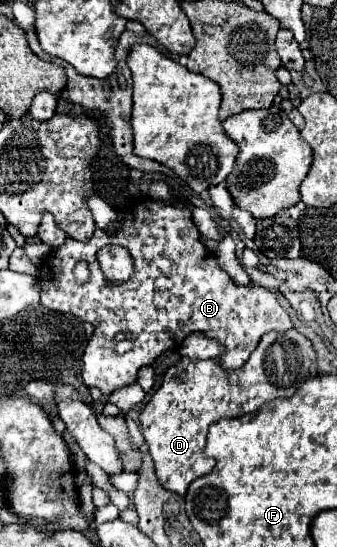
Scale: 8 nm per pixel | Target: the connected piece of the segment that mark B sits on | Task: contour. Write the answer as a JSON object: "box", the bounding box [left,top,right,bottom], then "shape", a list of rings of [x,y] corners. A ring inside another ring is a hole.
{"box":[40,200,292,394],"shape":[[[160,200],[140,202],[140,204],[136,204],[136,206],[128,208],[128,210],[124,210],[124,222],[122,222],[122,226],[120,226],[120,230],[118,230],[116,234],[108,234],[108,232],[96,228],[96,232],[94,232],[94,236],[92,236],[90,242],[78,242],[78,240],[68,238],[66,244],[60,246],[58,250],[54,250],[54,252],[48,256],[48,260],[42,264],[40,288],[42,288],[42,306],[46,306],[46,308],[50,308],[50,310],[54,310],[54,312],[72,314],[72,316],[76,316],[76,318],[80,318],[80,320],[84,320],[84,322],[90,322],[90,324],[98,324],[98,326],[94,326],[94,334],[92,334],[92,338],[90,338],[90,342],[88,342],[88,346],[86,346],[86,356],[82,358],[82,360],[84,360],[82,376],[84,376],[84,384],[86,384],[86,386],[96,386],[96,388],[102,390],[102,394],[112,394],[112,392],[118,390],[120,386],[134,384],[134,382],[136,382],[136,374],[138,374],[138,370],[140,370],[142,366],[150,366],[150,364],[155,362],[166,350],[178,348],[184,338],[186,338],[188,334],[192,334],[192,332],[204,332],[208,338],[218,340],[218,342],[226,348],[224,358],[220,358],[218,362],[222,364],[224,370],[236,370],[236,368],[240,368],[240,366],[248,360],[248,356],[256,350],[260,338],[262,338],[266,332],[272,332],[272,330],[276,330],[276,332],[286,332],[286,330],[292,328],[292,320],[290,320],[288,312],[280,306],[278,298],[276,298],[268,288],[264,288],[264,286],[260,286],[260,284],[256,284],[256,282],[250,282],[248,286],[238,286],[238,284],[228,276],[228,272],[224,272],[224,270],[220,268],[216,256],[214,256],[212,252],[208,252],[206,246],[200,242],[200,232],[198,232],[198,228],[194,226],[192,214],[188,212],[186,206],[182,206],[182,204],[166,204],[166,202],[160,202]],[[98,242],[120,242],[120,244],[130,252],[130,256],[132,256],[132,260],[134,260],[134,274],[128,278],[128,282],[110,284],[110,282],[106,280],[106,276],[102,274],[100,266],[98,266],[98,258],[96,258],[96,254],[98,254]],[[80,260],[86,260],[88,266],[94,266],[94,270],[90,272],[88,282],[84,282],[84,284],[78,284],[76,278],[74,278],[74,266],[76,266]]]}

